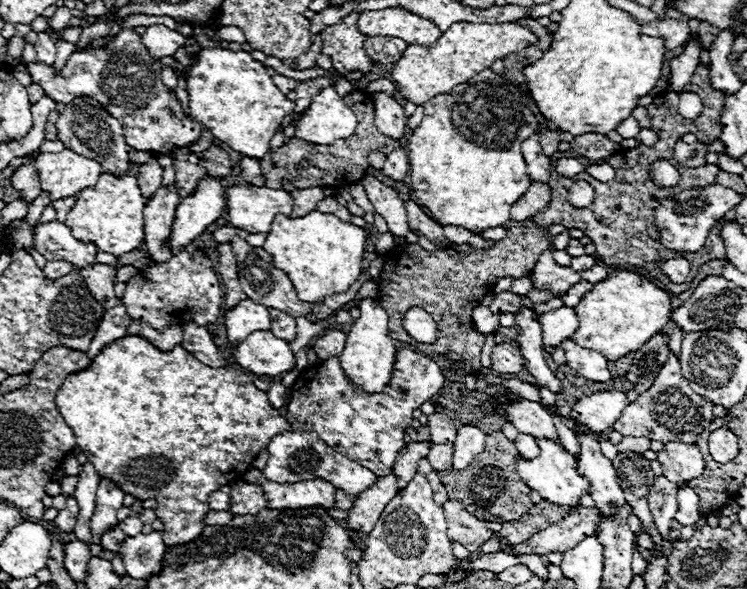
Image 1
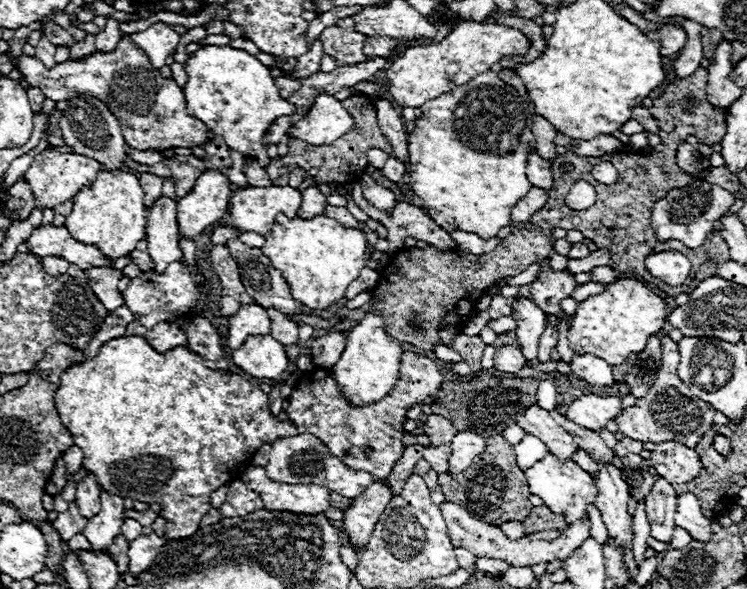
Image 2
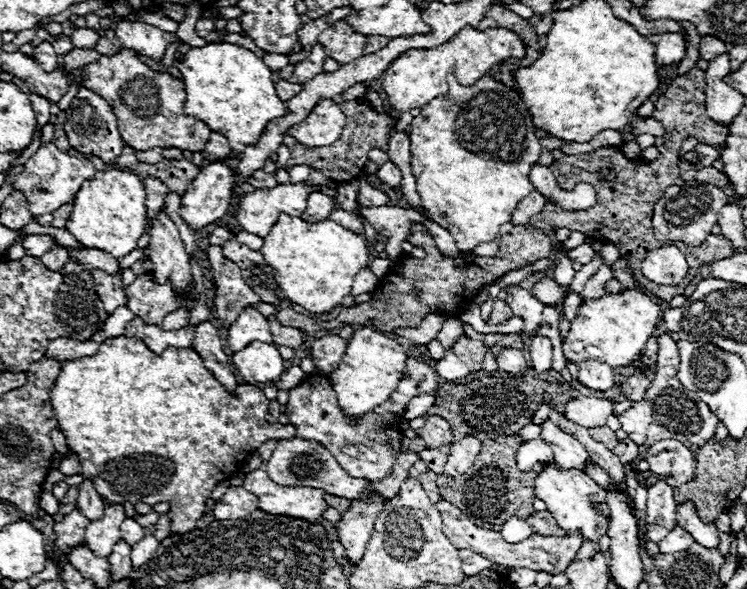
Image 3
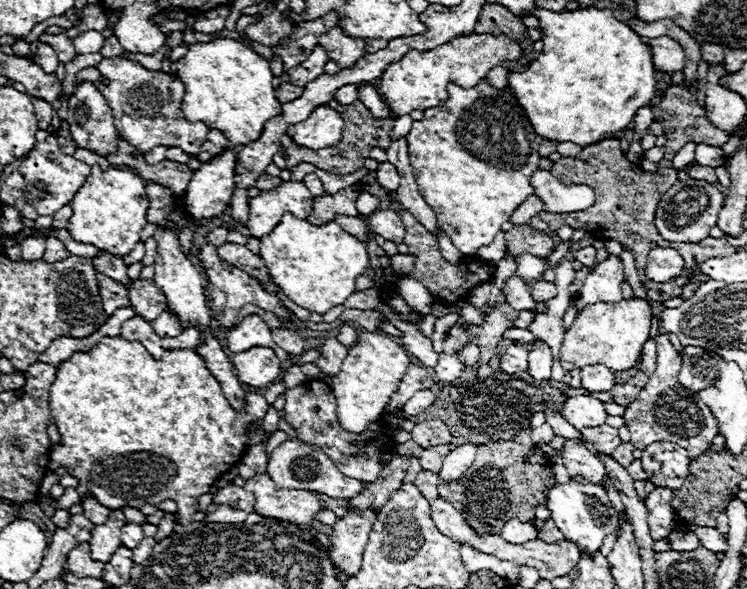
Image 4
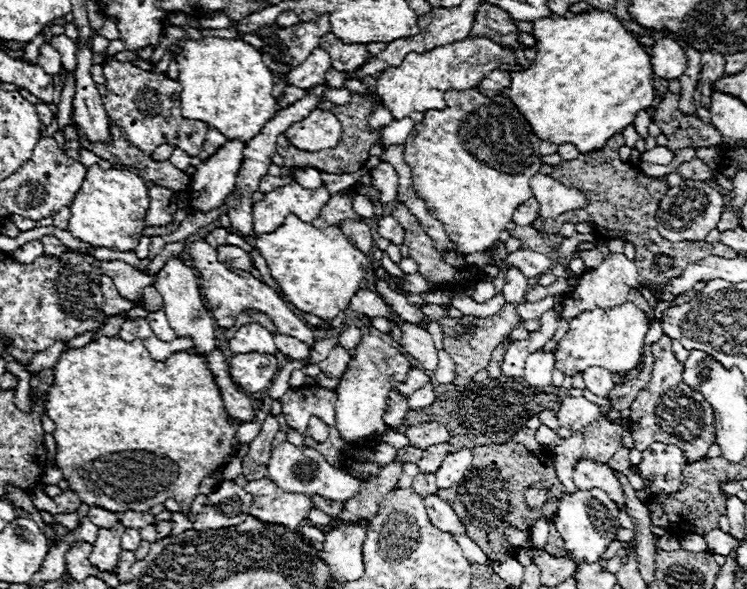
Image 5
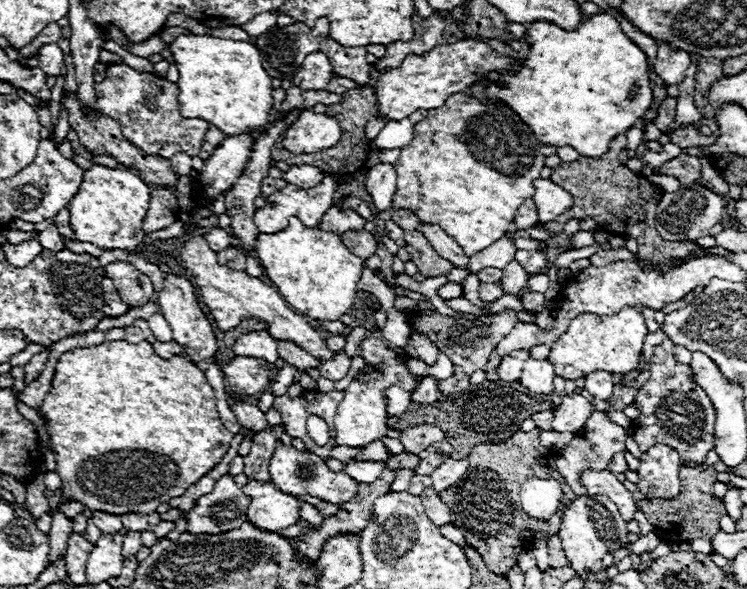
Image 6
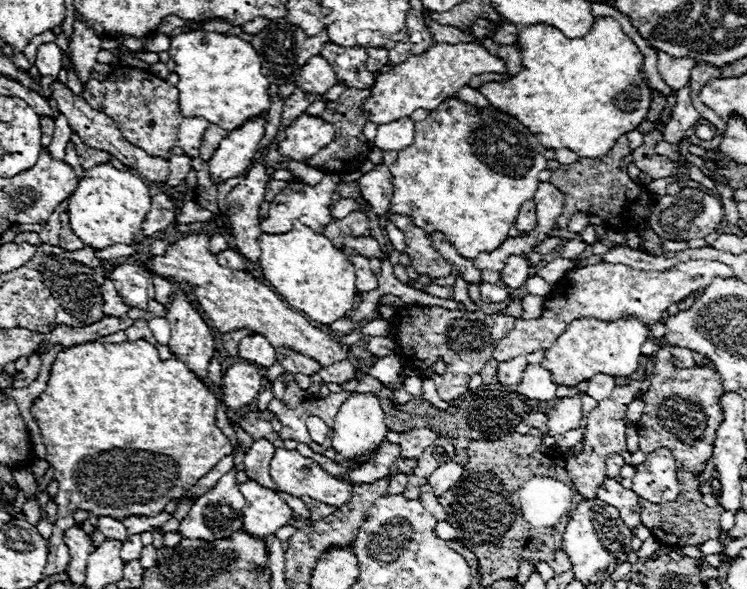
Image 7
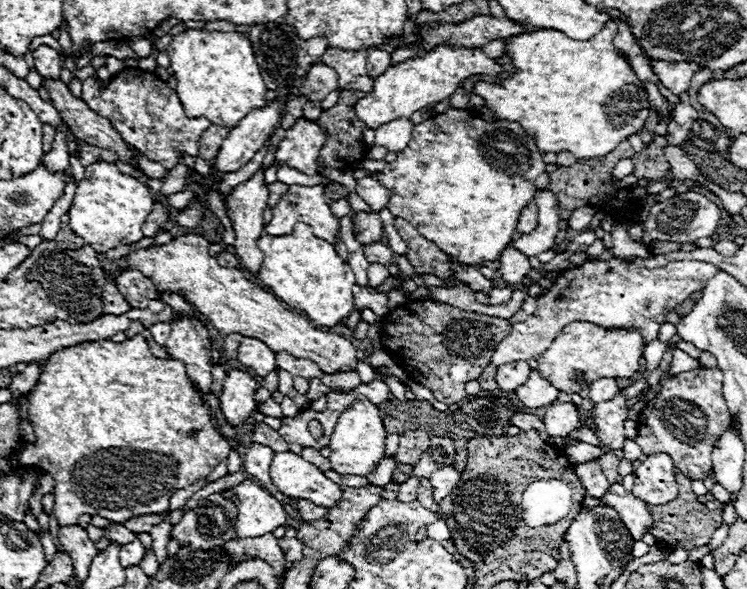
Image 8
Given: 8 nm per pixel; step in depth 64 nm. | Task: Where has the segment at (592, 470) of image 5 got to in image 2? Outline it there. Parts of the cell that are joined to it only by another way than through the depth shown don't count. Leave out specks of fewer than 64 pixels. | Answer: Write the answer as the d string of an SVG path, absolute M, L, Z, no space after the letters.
M532 404L530 408L522 410L516 418L516 424L522 430L540 438L552 452L558 452L558 456L562 456L562 460L572 456L572 452L574 452L572 436L562 426L558 426L552 420L552 416L538 404Z

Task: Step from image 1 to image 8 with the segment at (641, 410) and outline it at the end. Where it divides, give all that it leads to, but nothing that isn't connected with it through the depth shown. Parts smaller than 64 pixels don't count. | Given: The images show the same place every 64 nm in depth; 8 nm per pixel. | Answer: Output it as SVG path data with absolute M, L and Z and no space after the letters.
M696 368L676 376L664 372L658 384L660 392L648 400L638 418L638 446L646 456L658 452L670 454L674 466L692 480L710 476L714 442L730 424L730 414L722 398L722 372L718 368Z

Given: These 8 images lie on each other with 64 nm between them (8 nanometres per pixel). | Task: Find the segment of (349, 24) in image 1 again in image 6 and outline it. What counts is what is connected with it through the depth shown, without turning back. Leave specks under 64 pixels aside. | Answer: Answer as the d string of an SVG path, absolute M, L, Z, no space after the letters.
M326 36L326 40L322 40L320 44L320 50L326 52L326 56L330 56L334 74L346 76L360 86L364 86L370 80L370 64L366 60L368 52L364 46L348 48L338 44L334 38Z

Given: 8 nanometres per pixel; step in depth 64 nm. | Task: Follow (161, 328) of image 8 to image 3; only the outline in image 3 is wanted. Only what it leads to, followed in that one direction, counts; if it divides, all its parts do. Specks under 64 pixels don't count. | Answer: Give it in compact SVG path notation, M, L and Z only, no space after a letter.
M180 308L180 310L176 310L176 312L170 312L170 314L162 320L160 326L162 326L162 328L184 328L184 326L188 326L188 312L186 312L184 308Z

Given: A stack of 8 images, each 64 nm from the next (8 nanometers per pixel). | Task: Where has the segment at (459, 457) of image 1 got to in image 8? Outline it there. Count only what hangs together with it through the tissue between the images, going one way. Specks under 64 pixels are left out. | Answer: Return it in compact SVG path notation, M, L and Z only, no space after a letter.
M444 466L438 468L432 476L430 476L430 484L432 484L432 494L434 500L442 500L444 496L448 496L452 492L452 488L456 486L456 482L460 480L460 472L454 466Z

